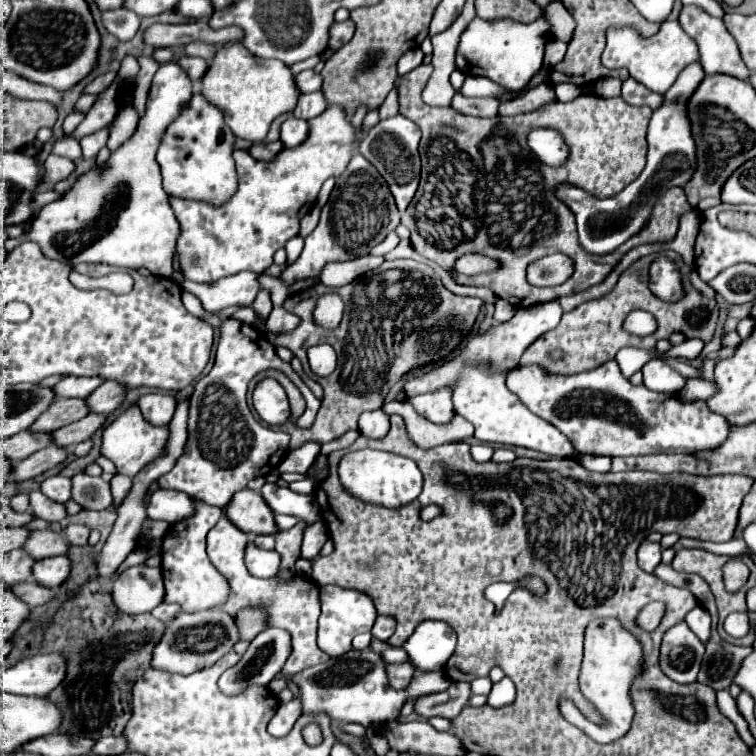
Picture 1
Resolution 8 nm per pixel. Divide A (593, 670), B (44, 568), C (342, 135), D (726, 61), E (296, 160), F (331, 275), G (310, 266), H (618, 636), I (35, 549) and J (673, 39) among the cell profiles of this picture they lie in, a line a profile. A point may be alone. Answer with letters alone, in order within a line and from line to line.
A H
B
C E
D
F
G
I
J

